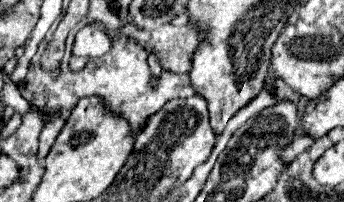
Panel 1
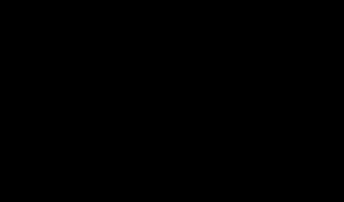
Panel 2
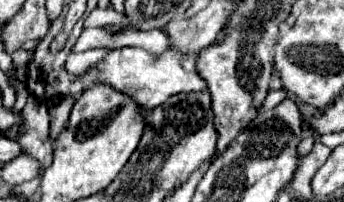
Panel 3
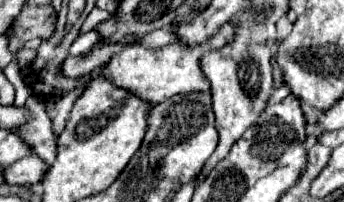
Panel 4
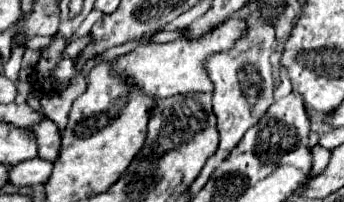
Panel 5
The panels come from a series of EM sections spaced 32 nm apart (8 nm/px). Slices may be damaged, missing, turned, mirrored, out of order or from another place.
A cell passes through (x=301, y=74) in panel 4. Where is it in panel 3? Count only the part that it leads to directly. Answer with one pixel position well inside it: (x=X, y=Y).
(x=318, y=59)

